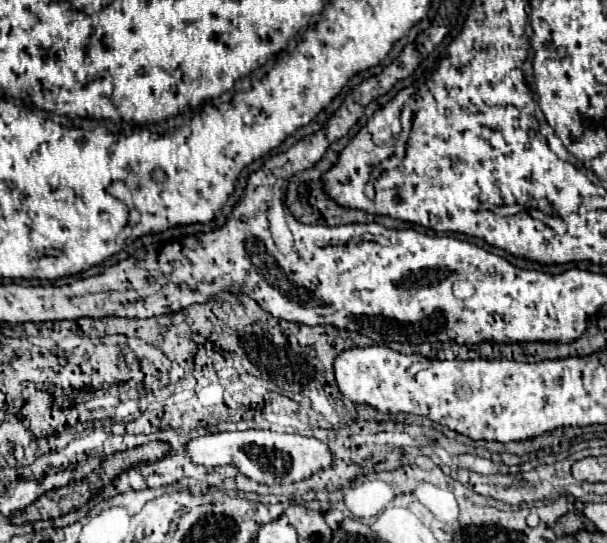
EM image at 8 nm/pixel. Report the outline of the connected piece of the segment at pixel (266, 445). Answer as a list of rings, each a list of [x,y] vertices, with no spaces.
[[[246,430],[246,432],[220,432],[210,436],[200,436],[188,446],[188,456],[194,464],[214,468],[214,466],[234,466],[246,478],[258,484],[292,484],[310,478],[312,474],[330,468],[334,464],[334,454],[330,448],[316,440],[300,434],[278,434],[270,430]]]

